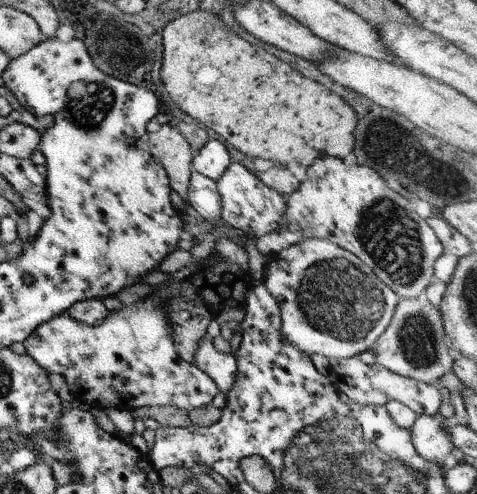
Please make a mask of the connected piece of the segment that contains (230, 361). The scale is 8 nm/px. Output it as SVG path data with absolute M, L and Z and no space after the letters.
M207 335L197 341L192 363L211 378L221 394L225 394L232 387L236 370L234 356L232 353L226 354L215 350Z

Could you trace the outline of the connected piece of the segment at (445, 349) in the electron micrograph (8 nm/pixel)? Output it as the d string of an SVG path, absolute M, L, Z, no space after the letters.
M422 295L399 299L390 323L370 349L376 356L376 363L384 369L425 384L438 386L439 378L452 370L454 354L444 336L440 310Z

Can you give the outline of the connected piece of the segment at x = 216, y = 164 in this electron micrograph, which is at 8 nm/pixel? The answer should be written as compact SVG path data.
M209 139L192 158L192 169L216 181L230 165L230 156L219 140Z

